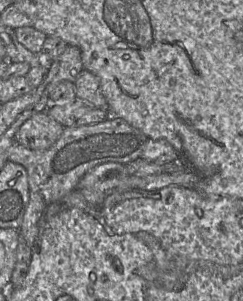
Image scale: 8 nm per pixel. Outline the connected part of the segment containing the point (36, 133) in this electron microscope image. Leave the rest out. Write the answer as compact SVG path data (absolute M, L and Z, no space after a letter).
M46 111L33 114L16 135L20 145L31 150L47 150L58 140L64 127L51 118Z

